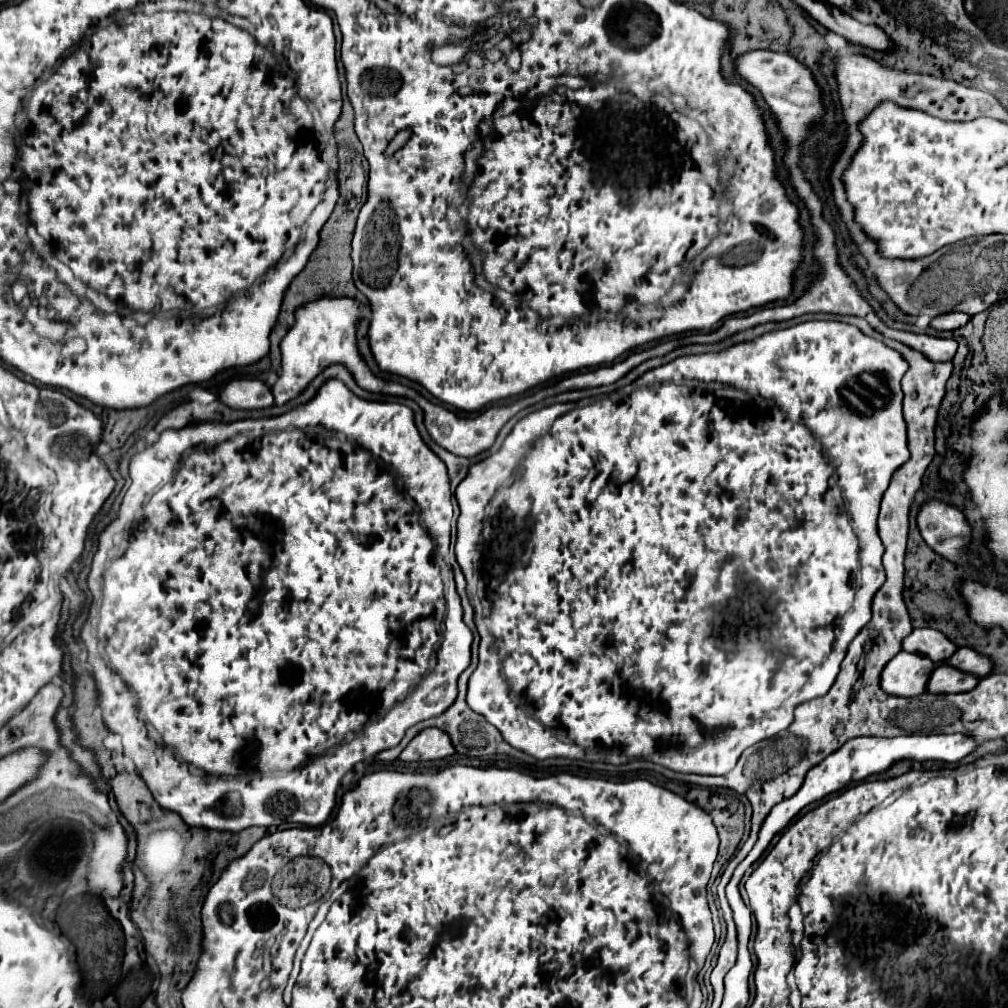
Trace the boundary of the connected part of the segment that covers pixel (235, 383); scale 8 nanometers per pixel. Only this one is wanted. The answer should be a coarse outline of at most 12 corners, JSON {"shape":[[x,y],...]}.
{"shape":[[232,379],[218,399],[232,409],[274,405],[258,379]]}

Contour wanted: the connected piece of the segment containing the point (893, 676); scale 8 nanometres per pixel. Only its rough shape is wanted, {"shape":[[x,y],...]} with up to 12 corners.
{"shape":[[896,653],[880,673],[880,687],[896,697],[926,691],[934,663]]}

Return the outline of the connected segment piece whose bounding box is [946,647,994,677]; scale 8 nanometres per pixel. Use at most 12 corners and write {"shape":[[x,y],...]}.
{"shape":[[970,647],[958,649],[946,663],[960,671],[986,677],[990,659]]}

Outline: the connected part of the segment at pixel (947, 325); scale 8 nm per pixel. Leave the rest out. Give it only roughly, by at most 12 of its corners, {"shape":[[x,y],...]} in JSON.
{"shape":[[944,313],[930,321],[936,331],[954,331],[970,321],[966,313]]}

